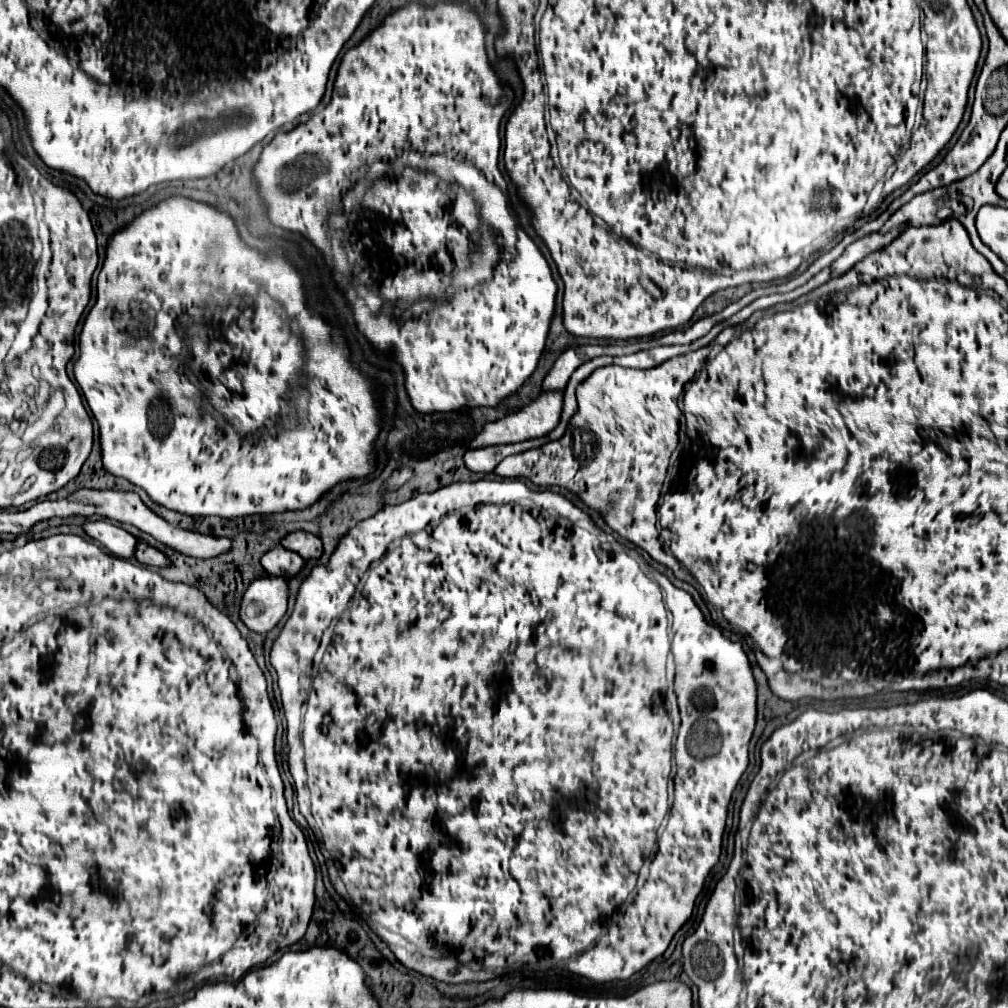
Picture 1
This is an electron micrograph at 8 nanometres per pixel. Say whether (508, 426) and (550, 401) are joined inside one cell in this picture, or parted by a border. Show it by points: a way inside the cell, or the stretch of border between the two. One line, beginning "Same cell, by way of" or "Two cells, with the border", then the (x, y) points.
Same cell, by way of (529, 414), (549, 408)

